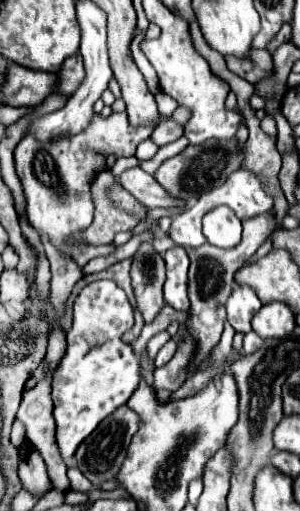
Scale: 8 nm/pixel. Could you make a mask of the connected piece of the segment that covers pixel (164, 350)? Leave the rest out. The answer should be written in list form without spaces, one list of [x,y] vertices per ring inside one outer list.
[[[173,339],[167,341],[167,343],[159,349],[159,353],[157,353],[157,357],[155,357],[155,367],[163,367],[163,365],[173,357],[175,349],[177,349],[177,343],[175,343]]]

